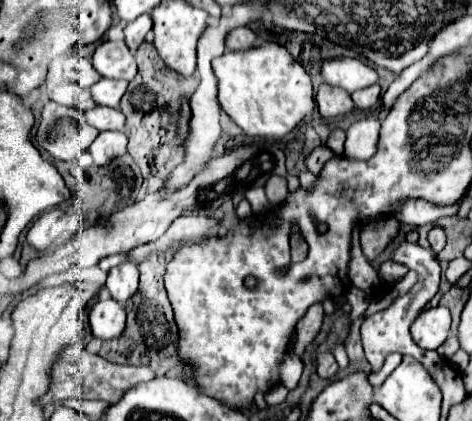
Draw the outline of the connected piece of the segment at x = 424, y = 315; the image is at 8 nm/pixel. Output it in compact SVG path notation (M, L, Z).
M445 306L423 310L411 326L413 340L427 350L437 350L449 336L451 316Z

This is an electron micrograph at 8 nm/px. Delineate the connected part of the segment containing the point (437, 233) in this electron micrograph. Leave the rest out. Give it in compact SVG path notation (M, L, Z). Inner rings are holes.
M433 226L433 228L429 230L429 244L431 244L431 248L433 248L437 254L443 250L443 246L445 246L445 232L443 232L441 226Z

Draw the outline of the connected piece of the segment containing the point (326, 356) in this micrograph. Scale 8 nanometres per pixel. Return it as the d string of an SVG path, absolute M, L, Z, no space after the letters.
M329 352L319 354L315 362L317 362L317 374L319 374L321 378L325 378L325 380L333 378L333 376L337 374L337 370L339 370L339 366L337 366L333 354L329 354Z

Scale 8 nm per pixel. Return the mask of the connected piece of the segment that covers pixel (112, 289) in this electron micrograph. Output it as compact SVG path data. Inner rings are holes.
M125 262L115 268L111 268L107 282L105 282L109 294L113 300L119 300L121 304L127 302L139 288L139 270L135 264Z

